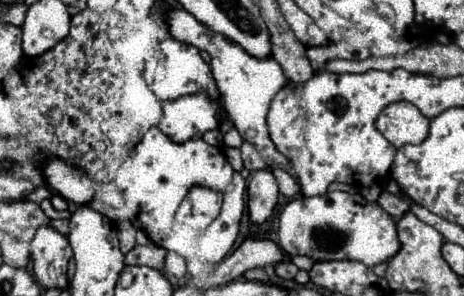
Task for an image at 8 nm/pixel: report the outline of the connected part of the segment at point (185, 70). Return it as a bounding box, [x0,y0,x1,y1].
[142,38,220,100]

